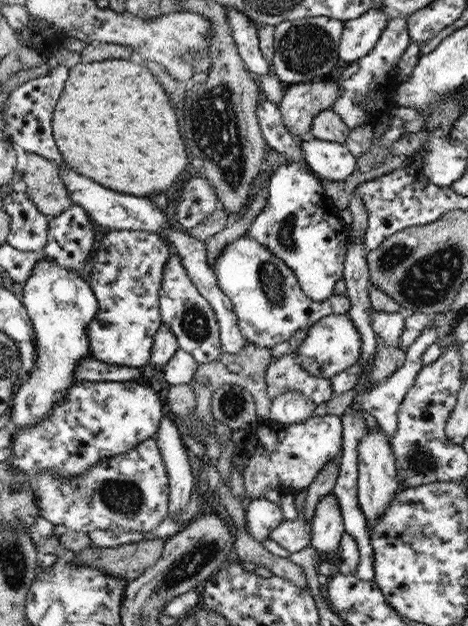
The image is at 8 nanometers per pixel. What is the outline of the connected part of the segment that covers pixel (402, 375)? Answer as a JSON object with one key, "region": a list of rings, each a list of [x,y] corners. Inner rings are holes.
{"region":[[[428,324],[422,333],[415,339],[415,342],[406,349],[406,359],[401,368],[398,368],[387,380],[383,383],[369,389],[369,391],[363,391],[359,393],[353,400],[353,405],[359,405],[362,410],[369,412],[371,416],[374,416],[378,422],[382,431],[390,438],[396,434],[398,429],[398,411],[400,410],[400,404],[403,402],[405,395],[409,392],[409,389],[413,386],[418,372],[422,369],[423,364],[421,355],[428,346],[431,346],[441,334],[436,329],[434,324]]]}

